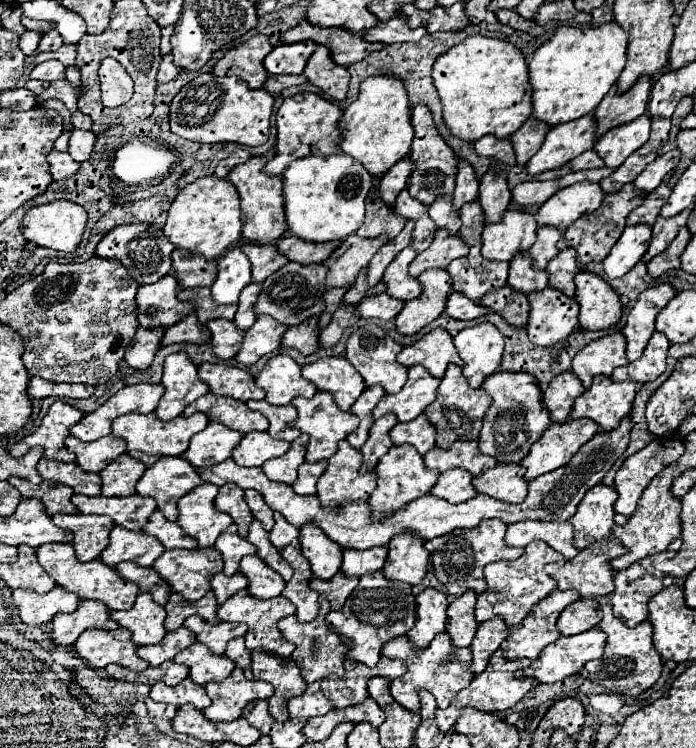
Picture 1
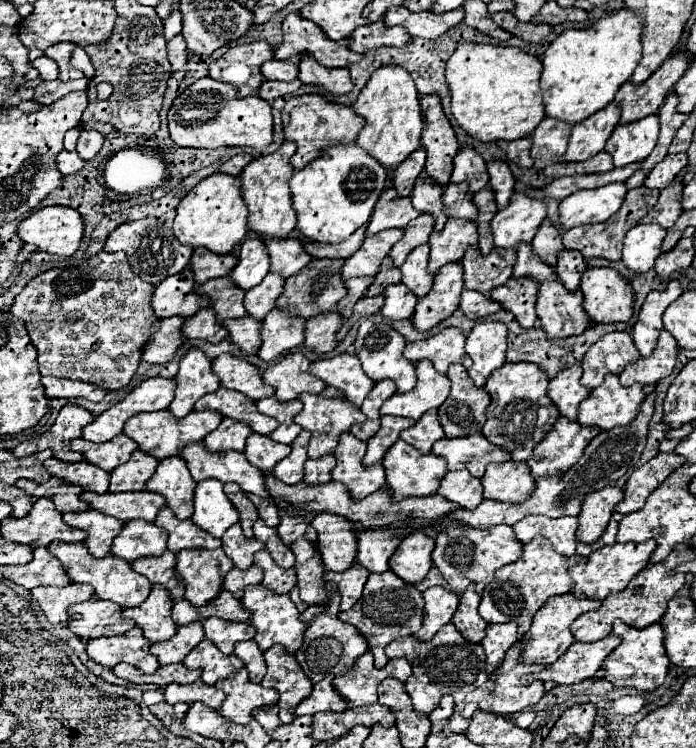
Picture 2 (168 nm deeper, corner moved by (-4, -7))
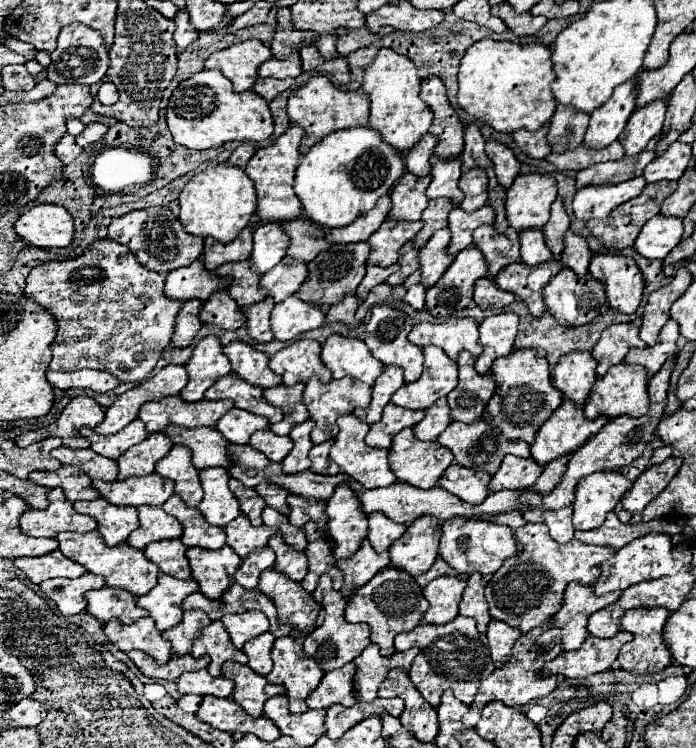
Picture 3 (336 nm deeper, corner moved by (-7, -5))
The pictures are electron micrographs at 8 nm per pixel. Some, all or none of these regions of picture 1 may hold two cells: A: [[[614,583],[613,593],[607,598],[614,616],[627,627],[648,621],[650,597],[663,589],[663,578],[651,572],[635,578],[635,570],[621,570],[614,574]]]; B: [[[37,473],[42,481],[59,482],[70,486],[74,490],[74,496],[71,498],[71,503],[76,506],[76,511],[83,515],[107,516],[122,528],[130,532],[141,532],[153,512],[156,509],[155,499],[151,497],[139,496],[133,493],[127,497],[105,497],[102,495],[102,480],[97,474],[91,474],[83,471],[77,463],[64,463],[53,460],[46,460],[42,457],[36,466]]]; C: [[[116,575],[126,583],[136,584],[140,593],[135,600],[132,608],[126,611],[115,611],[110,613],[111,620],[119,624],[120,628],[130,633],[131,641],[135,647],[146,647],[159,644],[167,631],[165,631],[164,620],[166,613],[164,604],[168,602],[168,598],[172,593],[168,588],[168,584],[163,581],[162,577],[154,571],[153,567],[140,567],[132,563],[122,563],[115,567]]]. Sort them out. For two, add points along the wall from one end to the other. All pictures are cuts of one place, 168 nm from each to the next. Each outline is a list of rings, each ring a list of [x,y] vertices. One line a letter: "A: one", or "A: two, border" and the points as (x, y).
A: one
B: two, border (74, 494), (88, 495), (101, 495)
C: two, border (140, 592), (148, 592), (157, 603), (163, 606)

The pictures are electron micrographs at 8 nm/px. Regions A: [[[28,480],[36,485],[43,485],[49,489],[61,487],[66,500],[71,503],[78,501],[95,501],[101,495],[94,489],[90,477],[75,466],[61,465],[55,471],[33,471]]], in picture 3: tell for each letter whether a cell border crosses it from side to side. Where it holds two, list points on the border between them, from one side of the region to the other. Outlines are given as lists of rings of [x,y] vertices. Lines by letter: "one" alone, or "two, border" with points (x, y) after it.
A: one

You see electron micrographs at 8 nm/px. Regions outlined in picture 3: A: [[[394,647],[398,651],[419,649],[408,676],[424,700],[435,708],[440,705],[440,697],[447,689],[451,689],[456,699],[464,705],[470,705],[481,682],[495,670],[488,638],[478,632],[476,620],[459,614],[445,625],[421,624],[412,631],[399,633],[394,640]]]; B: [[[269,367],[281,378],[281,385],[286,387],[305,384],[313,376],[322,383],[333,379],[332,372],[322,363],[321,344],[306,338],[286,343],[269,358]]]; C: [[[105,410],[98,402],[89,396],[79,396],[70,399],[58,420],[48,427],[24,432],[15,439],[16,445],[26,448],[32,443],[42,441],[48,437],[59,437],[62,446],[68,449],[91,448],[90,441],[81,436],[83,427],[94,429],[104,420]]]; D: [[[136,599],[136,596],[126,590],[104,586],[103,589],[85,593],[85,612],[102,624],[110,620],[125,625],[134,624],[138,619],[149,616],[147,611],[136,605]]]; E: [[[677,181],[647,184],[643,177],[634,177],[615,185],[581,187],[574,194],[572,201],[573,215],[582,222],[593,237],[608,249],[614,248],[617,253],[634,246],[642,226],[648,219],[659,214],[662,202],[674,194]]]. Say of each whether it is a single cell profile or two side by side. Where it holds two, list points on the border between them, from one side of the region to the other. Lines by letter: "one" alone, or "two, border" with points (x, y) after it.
A: one
B: one
C: one
D: one
E: two, border (647, 184), (635, 196), (616, 207), (604, 218), (594, 218), (585, 222)

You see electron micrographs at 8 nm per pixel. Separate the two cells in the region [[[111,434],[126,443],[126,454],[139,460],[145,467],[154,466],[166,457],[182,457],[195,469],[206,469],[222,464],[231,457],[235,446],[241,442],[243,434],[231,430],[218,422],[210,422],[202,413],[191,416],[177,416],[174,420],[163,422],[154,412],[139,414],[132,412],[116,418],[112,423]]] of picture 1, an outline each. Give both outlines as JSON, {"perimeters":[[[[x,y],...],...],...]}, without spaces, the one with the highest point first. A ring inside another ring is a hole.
{"perimeters":[[[[132,412],[116,418],[111,426],[111,434],[126,443],[126,454],[139,460],[139,463],[143,463],[145,467],[150,467],[169,456],[182,457],[193,435],[201,432],[209,423],[210,420],[202,413],[195,413],[188,417],[177,416],[174,420],[163,422],[157,419],[154,412],[150,414]]],[[[210,422],[205,429],[193,435],[182,458],[195,469],[216,467],[231,457],[232,451],[242,438],[241,432],[231,430],[218,422]]]]}

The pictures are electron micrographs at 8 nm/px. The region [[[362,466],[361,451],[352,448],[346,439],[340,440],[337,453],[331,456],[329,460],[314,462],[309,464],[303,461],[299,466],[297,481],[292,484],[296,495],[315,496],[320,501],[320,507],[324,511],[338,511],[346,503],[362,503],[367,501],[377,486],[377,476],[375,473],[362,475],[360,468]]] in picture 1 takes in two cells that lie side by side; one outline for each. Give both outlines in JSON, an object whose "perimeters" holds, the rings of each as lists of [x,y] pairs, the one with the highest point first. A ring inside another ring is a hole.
{"perimeters":[[[[346,439],[340,440],[337,453],[329,458],[327,470],[321,475],[316,485],[316,495],[319,498],[320,507],[324,508],[324,511],[338,511],[346,503],[362,503],[369,499],[377,486],[377,476],[375,473],[362,475],[361,466],[361,451],[352,448]]],[[[328,460],[314,462],[309,464],[303,461],[299,466],[297,481],[292,484],[296,495],[315,496],[317,493],[316,485],[321,475],[325,473],[328,467]]]]}

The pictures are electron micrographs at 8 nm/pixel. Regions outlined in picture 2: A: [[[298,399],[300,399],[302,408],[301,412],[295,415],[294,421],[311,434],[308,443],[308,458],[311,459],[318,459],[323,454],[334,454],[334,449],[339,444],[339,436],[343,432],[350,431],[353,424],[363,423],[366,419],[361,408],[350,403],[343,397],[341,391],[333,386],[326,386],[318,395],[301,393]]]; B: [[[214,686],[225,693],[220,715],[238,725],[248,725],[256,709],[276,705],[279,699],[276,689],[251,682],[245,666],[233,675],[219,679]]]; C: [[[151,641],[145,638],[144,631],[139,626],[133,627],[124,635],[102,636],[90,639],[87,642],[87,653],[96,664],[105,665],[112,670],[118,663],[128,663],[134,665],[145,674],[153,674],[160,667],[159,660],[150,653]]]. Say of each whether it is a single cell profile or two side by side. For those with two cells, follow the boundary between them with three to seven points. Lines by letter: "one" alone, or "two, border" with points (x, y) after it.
A: one
B: one
C: one

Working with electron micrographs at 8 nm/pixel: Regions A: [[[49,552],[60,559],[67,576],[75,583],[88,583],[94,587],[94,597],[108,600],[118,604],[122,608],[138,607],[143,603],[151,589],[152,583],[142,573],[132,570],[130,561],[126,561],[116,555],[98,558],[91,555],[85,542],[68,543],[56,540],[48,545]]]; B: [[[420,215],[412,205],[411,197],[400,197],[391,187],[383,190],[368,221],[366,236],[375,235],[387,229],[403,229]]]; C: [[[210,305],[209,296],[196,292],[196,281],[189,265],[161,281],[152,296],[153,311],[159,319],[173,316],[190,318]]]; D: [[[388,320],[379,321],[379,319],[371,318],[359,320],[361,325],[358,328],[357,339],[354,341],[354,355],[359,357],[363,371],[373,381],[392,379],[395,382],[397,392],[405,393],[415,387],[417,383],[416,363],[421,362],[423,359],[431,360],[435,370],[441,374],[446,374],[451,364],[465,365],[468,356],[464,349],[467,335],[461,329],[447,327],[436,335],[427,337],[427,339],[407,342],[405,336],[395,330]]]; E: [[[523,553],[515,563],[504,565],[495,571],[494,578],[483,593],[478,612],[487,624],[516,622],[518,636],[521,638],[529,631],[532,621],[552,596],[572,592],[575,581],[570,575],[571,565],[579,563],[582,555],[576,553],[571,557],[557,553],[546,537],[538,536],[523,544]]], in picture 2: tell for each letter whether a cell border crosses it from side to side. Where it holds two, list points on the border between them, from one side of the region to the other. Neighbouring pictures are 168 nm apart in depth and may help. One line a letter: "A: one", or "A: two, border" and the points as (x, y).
A: one
B: one
C: one
D: two, border (408, 342), (404, 346), (402, 354), (415, 364)
E: one

